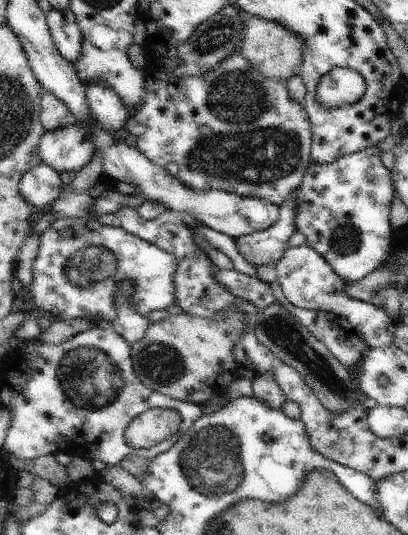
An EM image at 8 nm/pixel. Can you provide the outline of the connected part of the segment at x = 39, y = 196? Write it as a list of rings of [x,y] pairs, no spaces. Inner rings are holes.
[[[41,163],[22,176],[18,188],[22,198],[30,206],[36,206],[42,210],[60,196],[63,183],[60,173],[56,172],[52,166]]]

